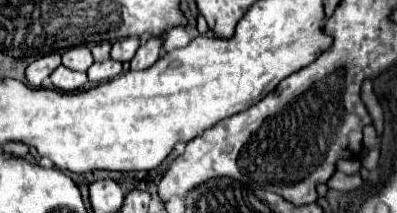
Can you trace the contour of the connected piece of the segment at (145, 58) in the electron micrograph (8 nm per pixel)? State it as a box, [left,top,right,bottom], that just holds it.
[131,37,163,69]

